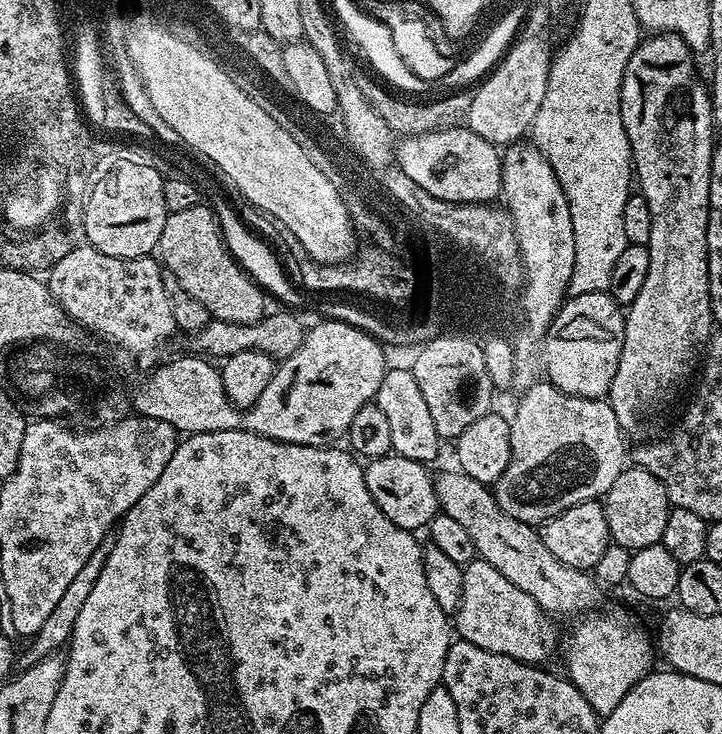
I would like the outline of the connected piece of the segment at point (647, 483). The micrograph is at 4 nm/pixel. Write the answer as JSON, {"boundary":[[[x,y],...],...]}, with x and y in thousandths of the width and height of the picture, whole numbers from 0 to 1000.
{"boundary":[[[864,636],[850,662],[845,662],[845,668],[834,677],[834,685],[839,695],[839,717],[846,740],[871,749],[916,740],[928,688],[922,662],[917,662],[917,657],[911,657],[900,640]]]}

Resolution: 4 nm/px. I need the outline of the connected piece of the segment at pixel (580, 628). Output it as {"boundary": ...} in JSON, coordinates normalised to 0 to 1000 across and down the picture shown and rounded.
{"boundary":[[[832,832],[830,837],[814,837],[792,861],[787,879],[781,883],[781,910],[785,925],[792,928],[799,940],[817,956],[827,977],[843,975],[873,946],[889,922],[904,914],[903,888],[906,894],[906,872],[889,861],[884,851],[870,846],[867,838],[856,834],[852,838]]]}

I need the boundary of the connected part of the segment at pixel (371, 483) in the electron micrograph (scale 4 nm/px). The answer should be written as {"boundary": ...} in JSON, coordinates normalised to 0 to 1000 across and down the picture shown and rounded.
{"boundary":[[[547,619],[526,621],[504,632],[507,668],[512,668],[512,678],[524,684],[524,695],[529,695],[529,700],[535,700],[546,717],[557,717],[564,725],[575,726],[576,719],[591,721],[596,710],[609,698],[604,655],[593,640],[593,632],[582,632]]]}

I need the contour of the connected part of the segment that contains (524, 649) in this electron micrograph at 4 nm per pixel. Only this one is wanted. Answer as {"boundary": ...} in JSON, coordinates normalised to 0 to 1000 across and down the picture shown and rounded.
{"boundary":[[[663,760],[652,763],[650,768],[641,770],[640,782],[640,820],[632,827],[629,835],[629,856],[636,871],[645,875],[657,875],[657,880],[668,880],[668,886],[679,886],[684,891],[701,891],[713,899],[722,899],[724,905],[741,905],[744,907],[755,903],[753,898],[770,883],[770,861],[765,857],[763,843],[756,842],[755,834],[734,815],[705,793],[679,771],[679,766]]]}

